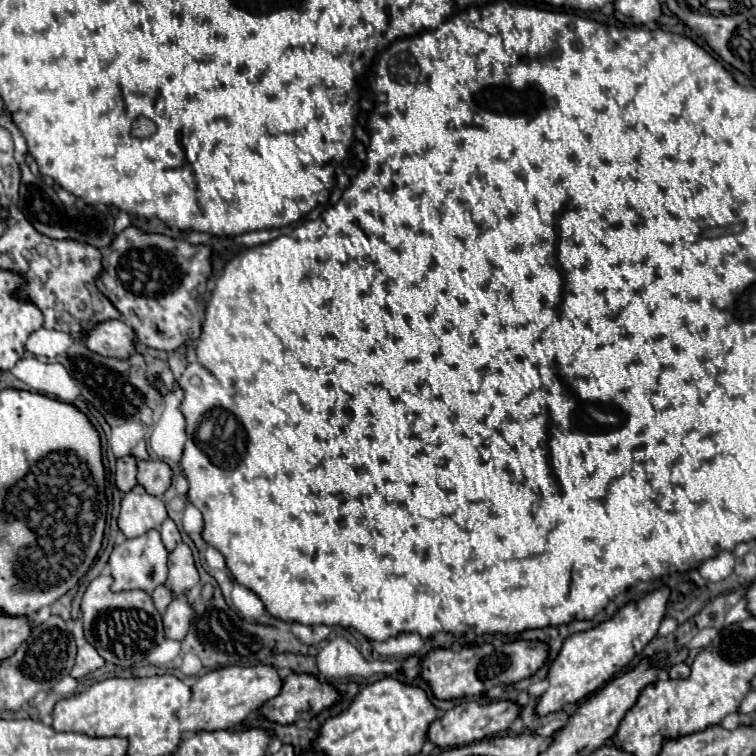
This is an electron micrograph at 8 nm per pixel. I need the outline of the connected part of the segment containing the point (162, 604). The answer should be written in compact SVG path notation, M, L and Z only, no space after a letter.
M160 586L160 588L152 590L152 600L156 604L156 610L164 612L166 606L172 602L172 594L170 594L170 590L166 586Z

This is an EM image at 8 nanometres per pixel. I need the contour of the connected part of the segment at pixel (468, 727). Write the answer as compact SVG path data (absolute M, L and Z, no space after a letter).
M496 700L490 704L478 704L478 702L464 702L454 706L452 710L444 712L442 718L438 718L430 730L428 730L428 740L442 746L442 748L450 748L450 746L464 746L464 744L472 744L478 740L484 740L492 734L504 732L510 728L510 724L520 716L522 706L512 702L512 700Z

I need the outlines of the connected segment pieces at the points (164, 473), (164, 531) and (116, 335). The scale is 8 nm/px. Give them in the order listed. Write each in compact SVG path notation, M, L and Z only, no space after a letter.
M140 460L138 462L138 484L152 496L162 496L170 486L172 470L162 460Z
M170 518L162 524L160 534L162 534L162 544L164 544L164 548L166 548L168 552L172 552L174 546L180 542L180 532L178 532L176 524L174 524Z
M106 320L104 324L96 324L92 332L84 332L80 340L96 354L100 356L112 356L112 358L128 358L134 352L134 332L132 328L122 320Z

